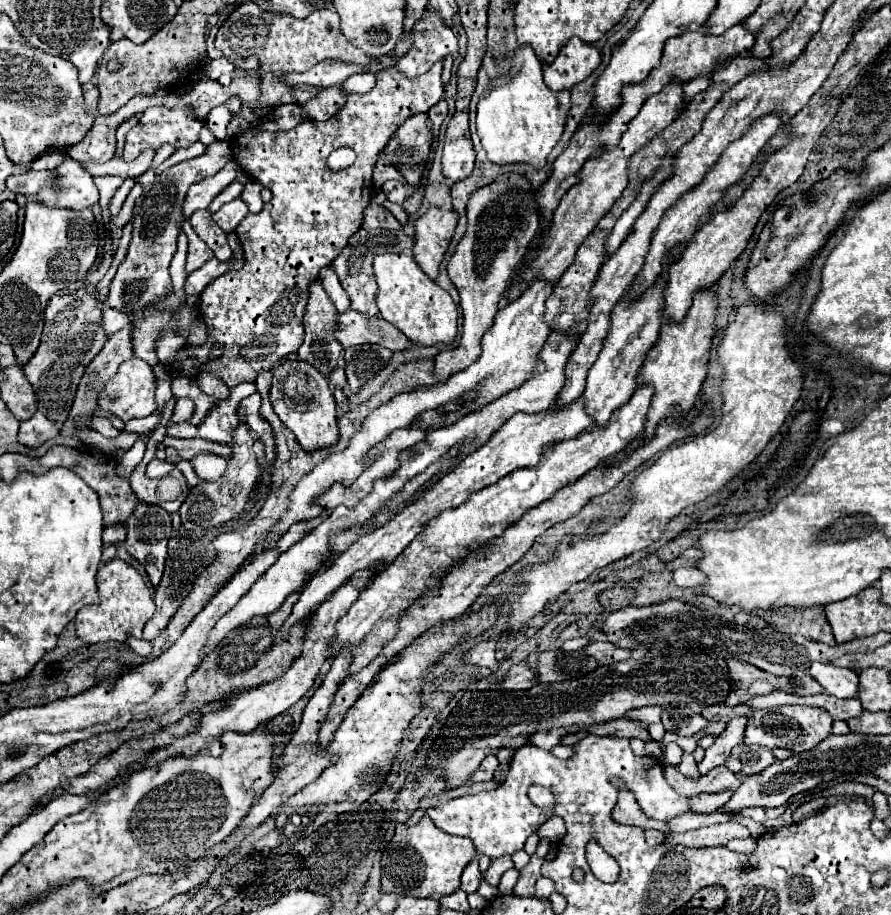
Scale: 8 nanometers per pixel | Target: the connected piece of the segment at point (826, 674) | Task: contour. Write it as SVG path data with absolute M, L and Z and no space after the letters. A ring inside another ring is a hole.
M812 663L808 673L824 687L826 693L838 699L852 699L858 693L858 673L840 669L830 663Z

